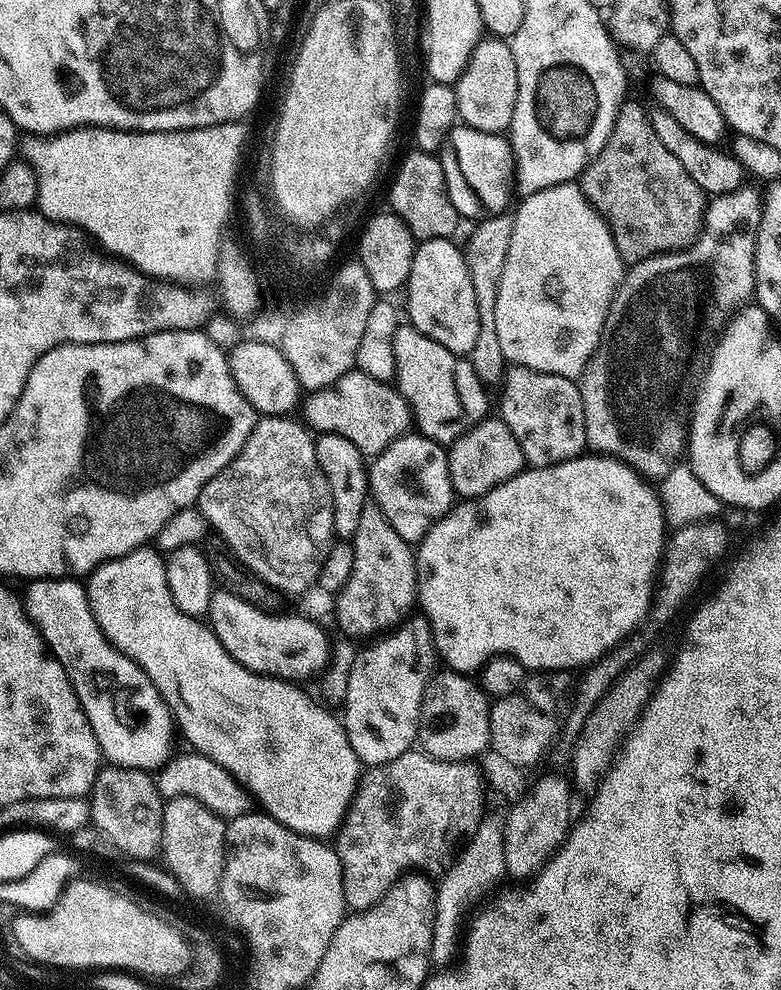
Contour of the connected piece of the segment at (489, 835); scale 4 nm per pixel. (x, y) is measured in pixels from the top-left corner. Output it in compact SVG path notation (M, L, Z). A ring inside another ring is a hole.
M481 819L478 830L460 849L456 861L448 867L448 871L439 877L435 889L436 906L432 913L432 955L431 963L448 966L452 959L457 959L458 949L462 944L460 927L464 924L464 915L483 898L487 892L496 888L500 879L505 879L504 871L504 830L499 819ZM456 947L457 952L456 952Z

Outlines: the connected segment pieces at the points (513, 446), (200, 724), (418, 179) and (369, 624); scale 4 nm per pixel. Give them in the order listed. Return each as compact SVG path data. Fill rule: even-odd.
M485 418L478 421L454 443L447 445L446 451L452 491L460 498L486 494L494 490L494 486L502 486L502 482L523 472L526 467L522 446L518 446L518 438L510 434L510 426L506 426L506 422L499 418Z
M145 546L143 548L135 548L133 552L128 552L125 556L119 556L113 560L108 560L104 564L97 566L95 570L87 577L86 587L88 590L88 601L90 602L90 610L94 614L94 618L98 622L98 626L106 634L106 638L111 644L117 648L122 654L126 654L134 663L142 669L150 678L150 682L154 682L154 686L160 691L160 697L168 704L168 708L172 711L172 719L175 727L189 740L191 747L195 751L200 752L206 758L210 758L214 762L218 762L218 766L225 768L227 772L240 783L241 788L248 793L253 801L257 800L259 807L267 812L269 816L273 816L278 822L282 822L282 826L286 826L290 830L294 830L303 836L315 836L317 838L328 838L339 828L340 823L344 821L344 816L348 812L348 807L352 804L352 799L356 793L356 787L360 785L362 775L362 765L360 759L354 754L354 750L348 741L348 735L344 729L341 717L336 716L323 703L315 704L306 693L303 687L297 686L295 683L287 680L275 680L272 676L263 676L257 672L251 672L246 666L239 664L230 653L226 650L226 646L222 646L222 642L218 642L218 638L213 634L211 627L203 619L182 614L182 610L178 610L178 606L174 602L174 598L170 594L170 586L166 582L166 560L163 555L155 547Z
M412 150L400 164L396 177L392 180L391 211L406 224L410 234L418 242L421 240L447 240L455 237L456 227L462 224L454 202L446 190L446 178L440 165L439 155L431 152Z
M370 502L358 514L358 530L352 536L352 549L354 550L354 570L350 570L350 578L346 578L346 586L341 588L336 600L336 620L340 623L340 628L345 637L357 638L356 636L375 637L378 633L390 630L401 620L409 615L410 609L416 600L416 575L418 573L418 556L414 551L413 545L407 544L386 522L386 514L375 502Z

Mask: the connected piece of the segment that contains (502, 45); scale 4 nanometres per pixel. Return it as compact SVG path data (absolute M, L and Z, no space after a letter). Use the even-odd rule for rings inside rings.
M500 38L481 39L454 87L456 115L463 123L482 132L507 133L512 127L514 106L518 102L518 70L514 66L511 43Z

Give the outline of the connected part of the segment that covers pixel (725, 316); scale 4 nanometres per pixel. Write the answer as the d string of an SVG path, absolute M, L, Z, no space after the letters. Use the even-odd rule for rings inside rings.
M742 186L730 194L711 197L704 209L704 221L700 225L700 230L687 248L678 248L675 252L657 252L655 256L639 260L637 264L631 265L625 271L624 280L610 302L610 310L606 314L606 322L600 335L600 345L596 347L595 354L586 362L583 374L578 377L582 394L582 410L586 418L587 447L593 453L612 456L615 460L628 464L634 471L652 482L660 482L664 476L674 470L676 465L681 463L688 442L690 405L693 403L698 382L702 381L708 373L712 352L716 349L717 341L723 336L724 329L756 294L756 239L759 238L760 223L764 217L764 202L761 193L758 194L748 187Z

